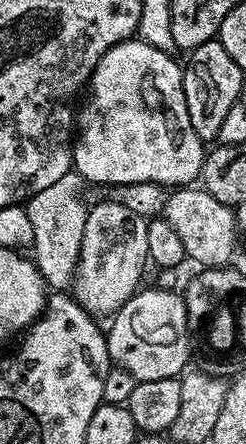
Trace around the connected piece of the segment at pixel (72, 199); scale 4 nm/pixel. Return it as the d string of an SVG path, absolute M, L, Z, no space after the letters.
M78 173L65 174L60 176L60 180L56 180L56 184L44 188L44 192L36 192L24 206L28 220L32 220L32 261L47 287L54 292L71 289L74 270L78 266L88 213L88 202L82 199L82 186L84 187L84 179Z

